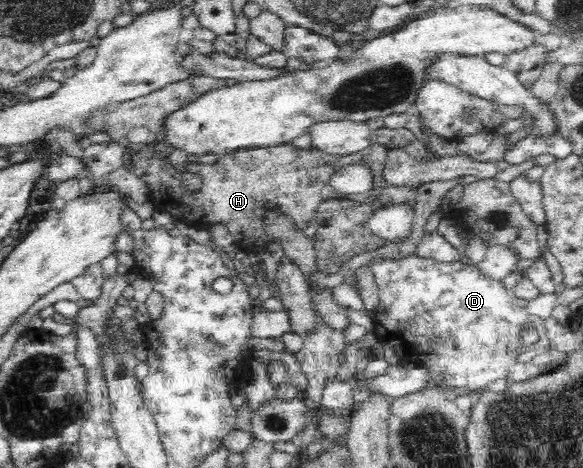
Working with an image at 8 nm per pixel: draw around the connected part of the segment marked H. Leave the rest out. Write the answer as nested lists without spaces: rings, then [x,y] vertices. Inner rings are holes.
[[[150,142],[129,156],[129,163],[134,175],[139,177],[149,190],[149,202],[154,206],[154,212],[166,212],[174,221],[184,222],[197,228],[212,229],[222,225],[226,232],[235,240],[237,251],[246,252],[249,256],[254,252],[266,252],[268,244],[282,243],[282,238],[271,237],[267,217],[274,212],[290,222],[291,233],[302,232],[313,222],[317,208],[322,201],[332,198],[344,198],[338,194],[329,183],[333,171],[348,164],[364,164],[372,167],[374,163],[385,165],[388,148],[372,144],[368,149],[353,154],[324,153],[318,148],[300,149],[292,143],[277,145],[269,148],[246,148],[231,151],[219,156],[216,163],[186,162],[182,169],[175,169],[170,163],[168,151],[158,150],[157,142]],[[183,173],[197,173],[202,177],[202,193],[188,196],[182,191],[181,177]]]

